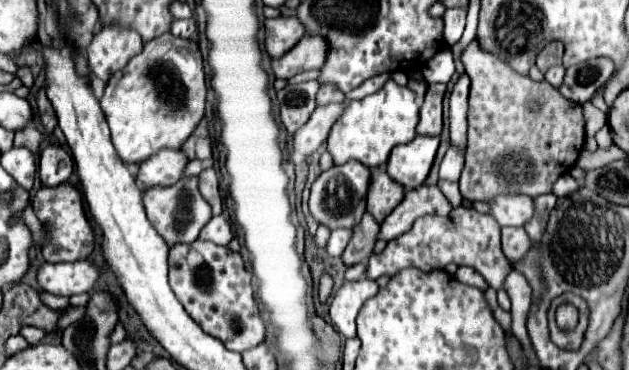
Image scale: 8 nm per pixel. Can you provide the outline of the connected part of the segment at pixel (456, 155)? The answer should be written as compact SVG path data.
M450 145L450 149L446 151L446 155L442 159L442 165L440 165L440 177L448 179L448 181L458 181L462 167L464 167L464 151Z

